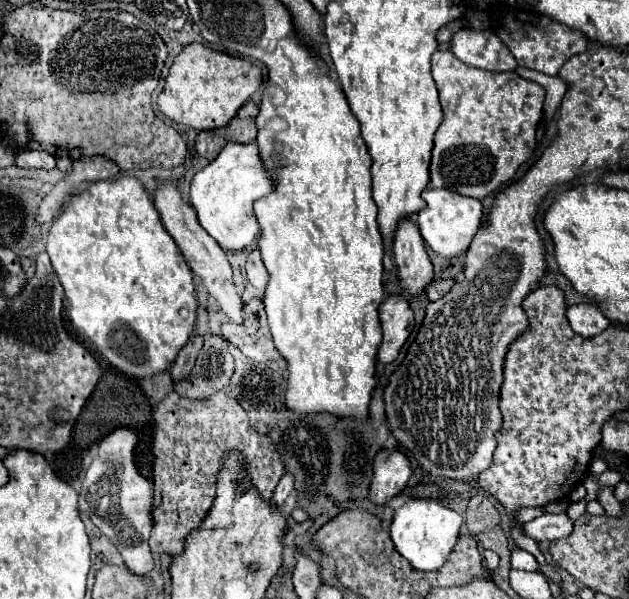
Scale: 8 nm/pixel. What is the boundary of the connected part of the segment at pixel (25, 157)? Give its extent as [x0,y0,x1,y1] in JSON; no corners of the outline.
[16,151,56,170]

